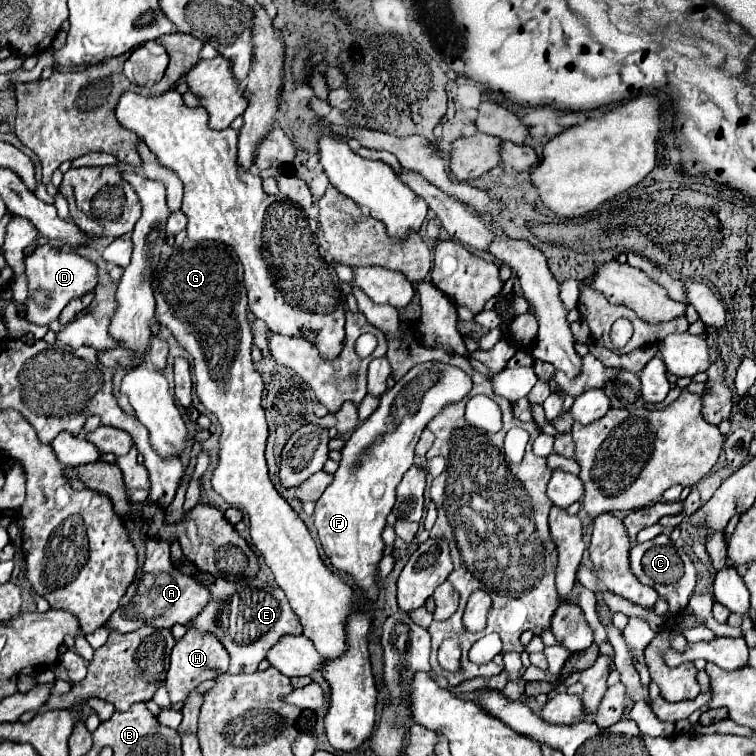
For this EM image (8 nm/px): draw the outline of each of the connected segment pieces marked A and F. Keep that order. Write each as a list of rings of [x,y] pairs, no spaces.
[[[148,536],[146,540],[146,560],[136,574],[136,580],[130,584],[128,592],[120,600],[120,608],[108,618],[104,624],[108,630],[128,634],[138,630],[140,626],[156,626],[156,628],[172,628],[178,624],[188,624],[210,600],[210,592],[206,586],[198,584],[192,576],[182,574],[174,566],[170,566],[170,556],[166,556],[166,544],[154,544],[158,536]]]
[[[426,362],[412,368],[400,382],[394,384],[392,390],[382,394],[378,410],[354,430],[350,440],[342,448],[342,460],[338,470],[334,472],[332,484],[324,490],[322,498],[316,502],[314,510],[314,526],[320,538],[320,544],[330,558],[332,566],[340,572],[346,572],[358,590],[362,590],[362,598],[368,602],[376,602],[378,598],[378,562],[384,554],[382,530],[386,526],[386,516],[394,508],[396,502],[396,486],[400,484],[404,472],[414,464],[414,446],[426,428],[426,424],[452,402],[460,402],[472,388],[472,380],[460,368],[442,362]]]

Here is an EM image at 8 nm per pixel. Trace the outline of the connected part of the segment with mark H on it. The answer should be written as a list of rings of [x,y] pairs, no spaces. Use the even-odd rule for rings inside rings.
[[[188,626],[188,632],[180,642],[176,642],[172,656],[170,656],[170,670],[166,676],[166,690],[170,694],[172,704],[184,704],[188,694],[204,680],[214,680],[218,674],[228,672],[230,656],[222,648],[222,644],[216,640],[214,634],[200,634],[192,626]]]

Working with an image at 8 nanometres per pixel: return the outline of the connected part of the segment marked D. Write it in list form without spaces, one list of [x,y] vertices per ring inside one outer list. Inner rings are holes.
[[[37,246],[35,251],[24,258],[25,274],[28,277],[29,296],[26,300],[25,319],[36,325],[49,325],[52,320],[60,316],[64,306],[90,290],[94,290],[98,282],[98,268],[94,262],[86,260],[76,252],[58,252],[52,246]],[[37,290],[48,294],[50,301],[46,307],[40,307],[30,298],[30,294]]]

